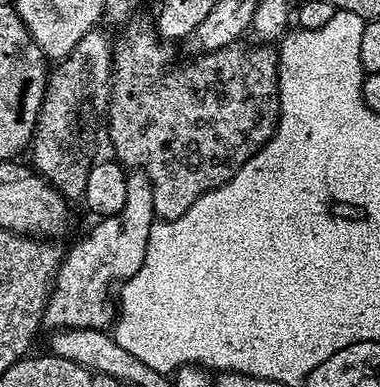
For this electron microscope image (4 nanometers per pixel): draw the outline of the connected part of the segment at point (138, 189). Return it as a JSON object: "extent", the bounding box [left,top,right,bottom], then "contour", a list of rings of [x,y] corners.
{"extent":[44,170,155,331],"contour":[[[142,170],[127,173],[127,204],[115,216],[94,221],[89,235],[81,238],[70,250],[64,251],[61,267],[57,269],[52,287],[49,291],[49,302],[45,305],[44,325],[50,331],[91,328],[105,330],[112,327],[115,321],[115,287],[135,276],[147,256],[147,236],[155,221],[155,200],[151,196],[151,180]]]}

